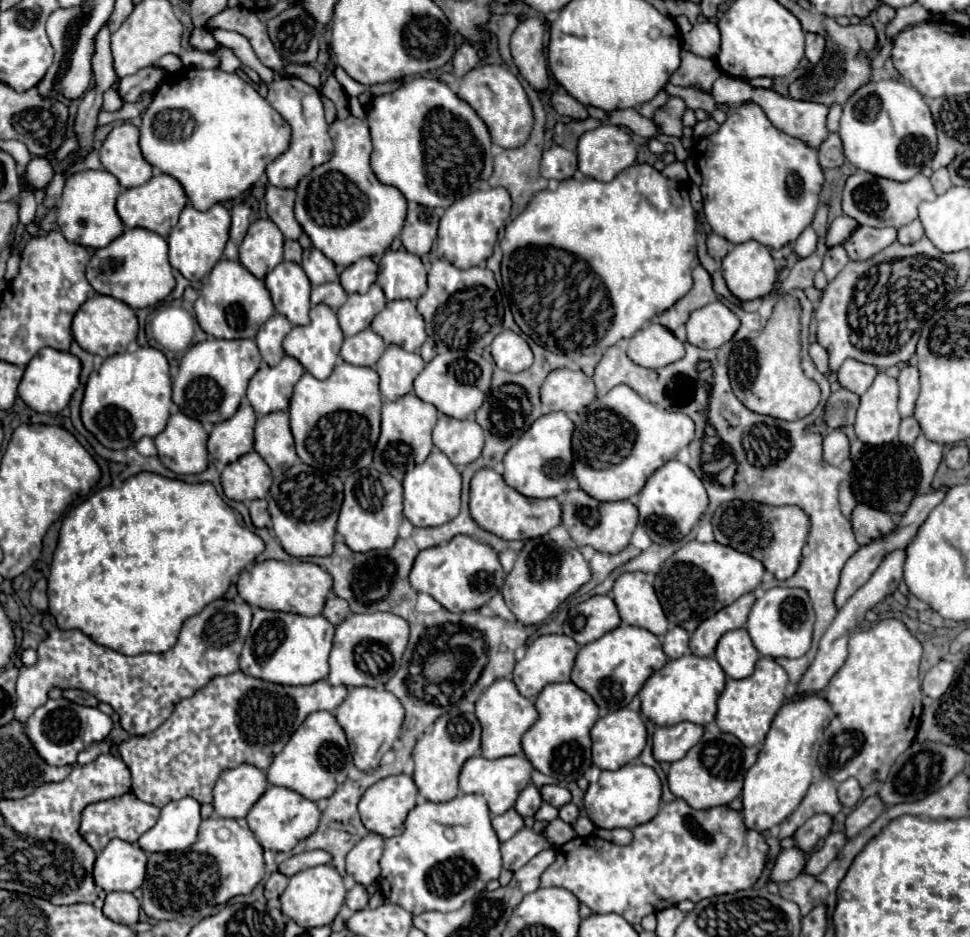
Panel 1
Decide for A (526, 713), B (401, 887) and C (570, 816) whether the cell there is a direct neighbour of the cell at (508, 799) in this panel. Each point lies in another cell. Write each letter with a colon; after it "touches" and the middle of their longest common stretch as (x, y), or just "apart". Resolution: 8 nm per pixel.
A: touches (499, 757)
B: touches (482, 797)
C: apart

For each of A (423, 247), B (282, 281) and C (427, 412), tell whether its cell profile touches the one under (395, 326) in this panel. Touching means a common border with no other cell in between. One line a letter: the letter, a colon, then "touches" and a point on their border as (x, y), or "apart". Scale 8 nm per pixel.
A: apart
B: apart
C: apart

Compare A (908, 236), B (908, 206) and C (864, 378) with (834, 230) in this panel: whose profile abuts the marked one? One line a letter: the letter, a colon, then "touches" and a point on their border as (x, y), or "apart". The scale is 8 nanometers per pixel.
A: apart
B: touches (852, 218)
C: apart

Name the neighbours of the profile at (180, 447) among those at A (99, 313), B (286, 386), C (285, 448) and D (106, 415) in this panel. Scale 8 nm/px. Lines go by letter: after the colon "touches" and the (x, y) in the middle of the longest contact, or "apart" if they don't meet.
A: apart
B: apart
C: apart
D: touches (164, 426)

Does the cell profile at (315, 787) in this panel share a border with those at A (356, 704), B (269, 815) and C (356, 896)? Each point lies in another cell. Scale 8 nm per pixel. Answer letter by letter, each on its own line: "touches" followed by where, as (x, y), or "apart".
A: touches (340, 726)
B: touches (295, 791)
C: apart

